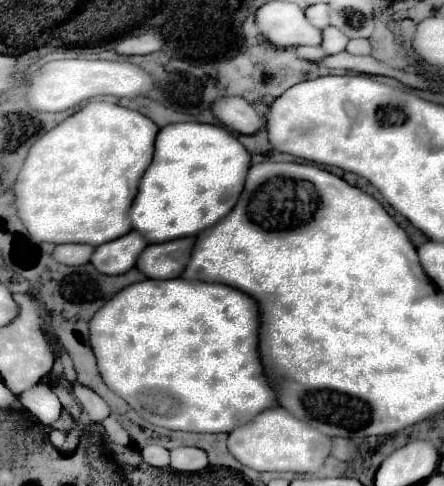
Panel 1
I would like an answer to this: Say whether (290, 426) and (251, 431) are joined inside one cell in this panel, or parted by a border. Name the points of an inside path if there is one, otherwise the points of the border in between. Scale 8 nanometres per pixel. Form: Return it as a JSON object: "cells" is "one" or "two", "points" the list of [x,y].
{"cells":"one","points":[[270,419]]}

